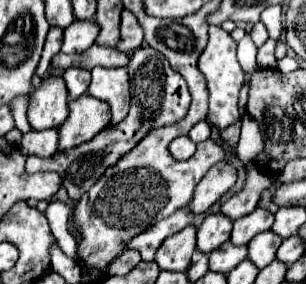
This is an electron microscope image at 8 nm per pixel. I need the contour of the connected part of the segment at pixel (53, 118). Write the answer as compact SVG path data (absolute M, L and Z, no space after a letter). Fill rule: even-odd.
M48 76L32 92L28 122L34 130L58 128L68 118L68 90L62 78Z

